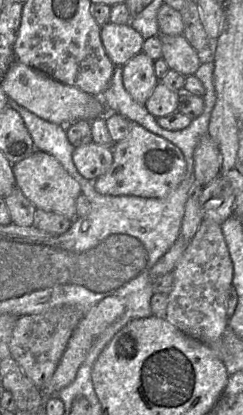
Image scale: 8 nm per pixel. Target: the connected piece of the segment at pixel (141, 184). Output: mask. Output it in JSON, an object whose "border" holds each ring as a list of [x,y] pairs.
{"border":[[[135,122],[130,124],[129,134],[113,145],[112,152],[110,169],[93,183],[102,195],[163,198],[178,186],[186,172],[186,161],[176,145]]]}

